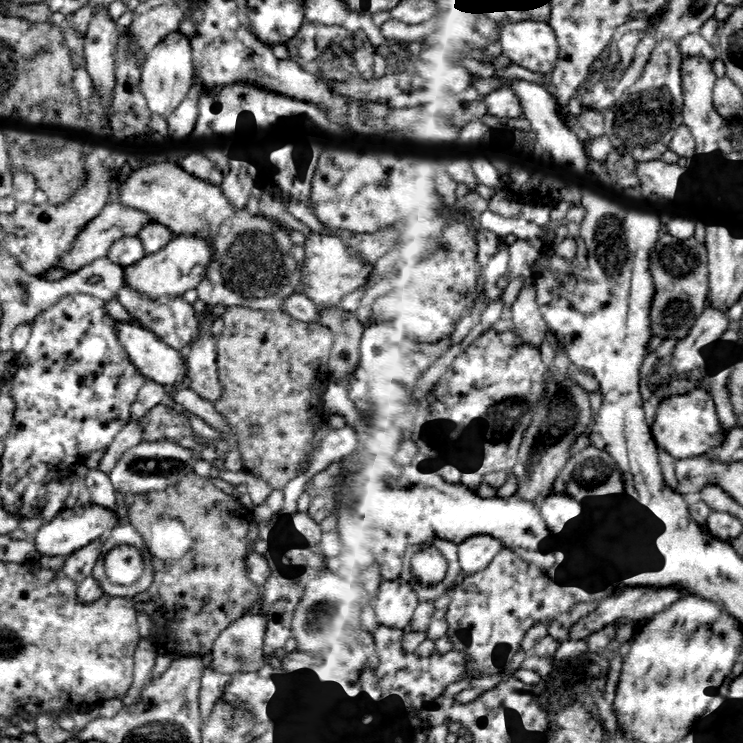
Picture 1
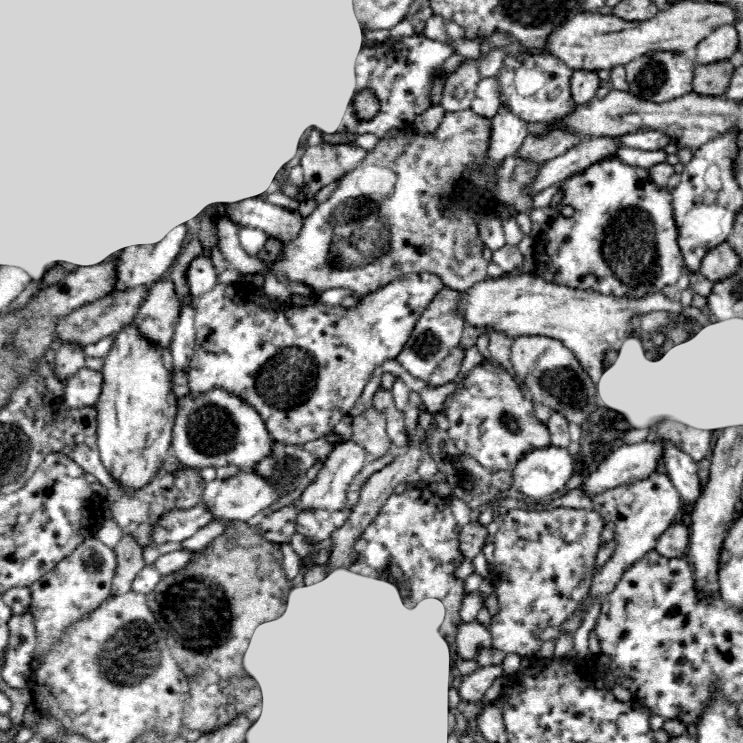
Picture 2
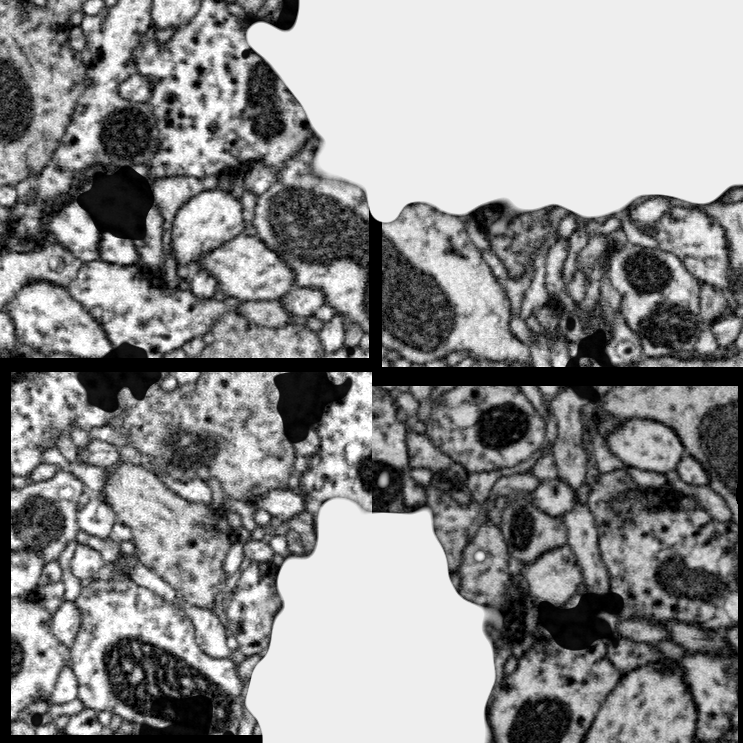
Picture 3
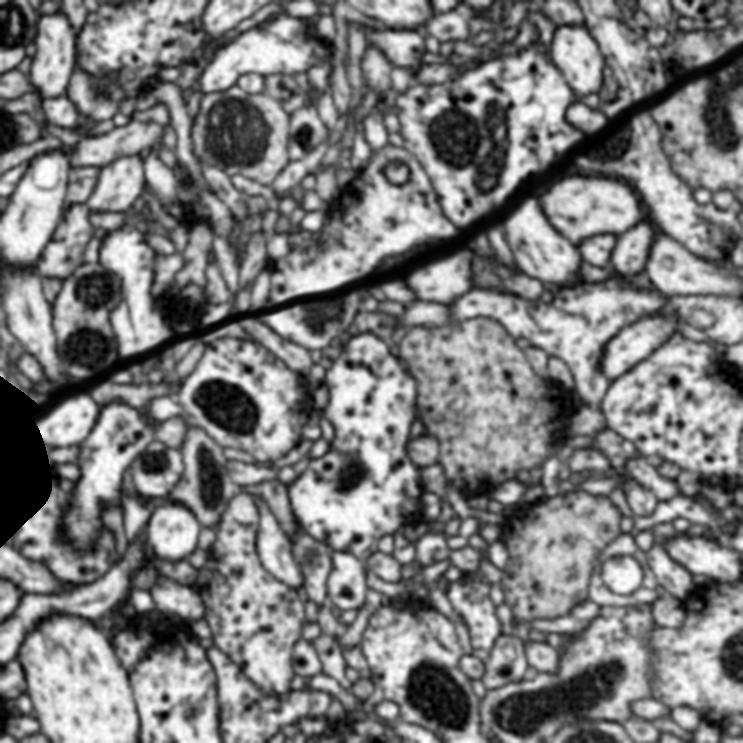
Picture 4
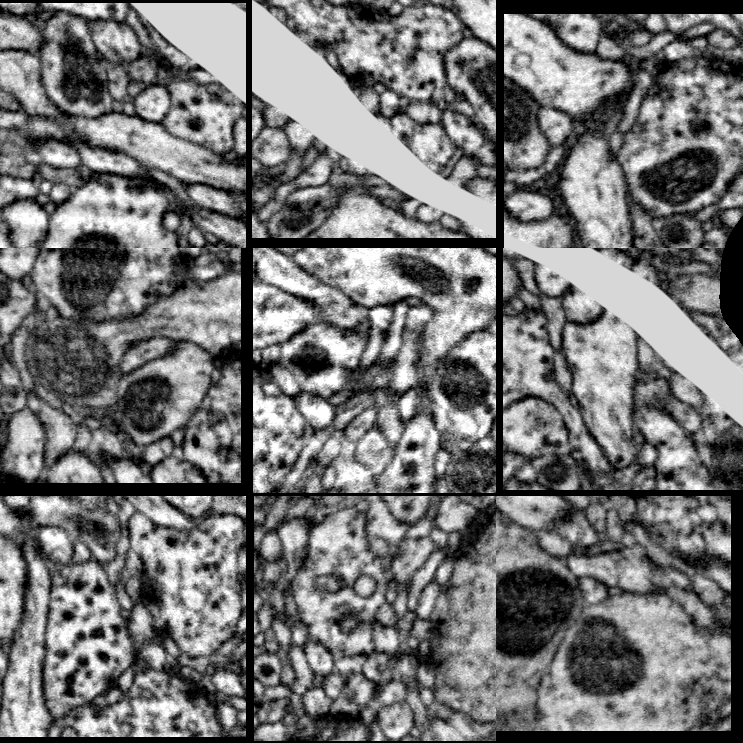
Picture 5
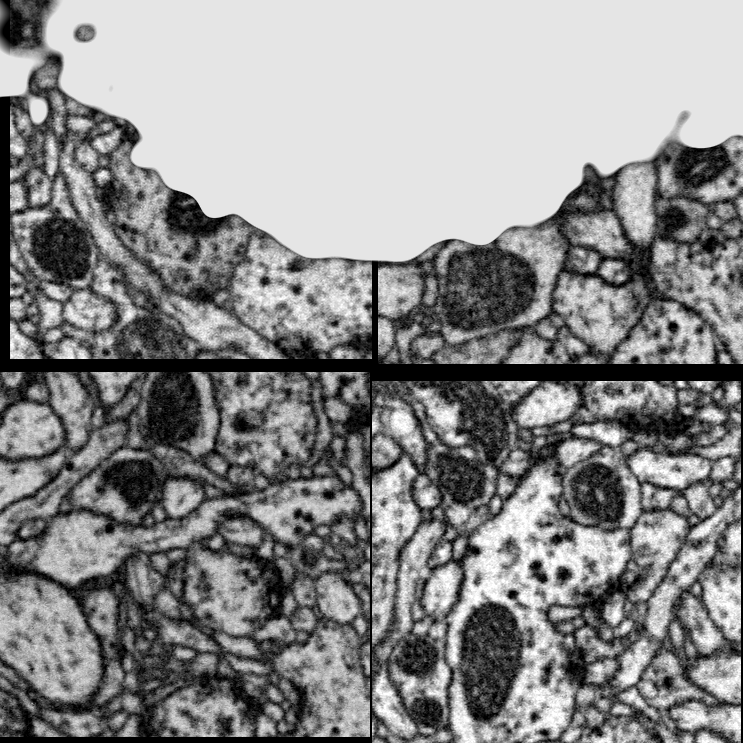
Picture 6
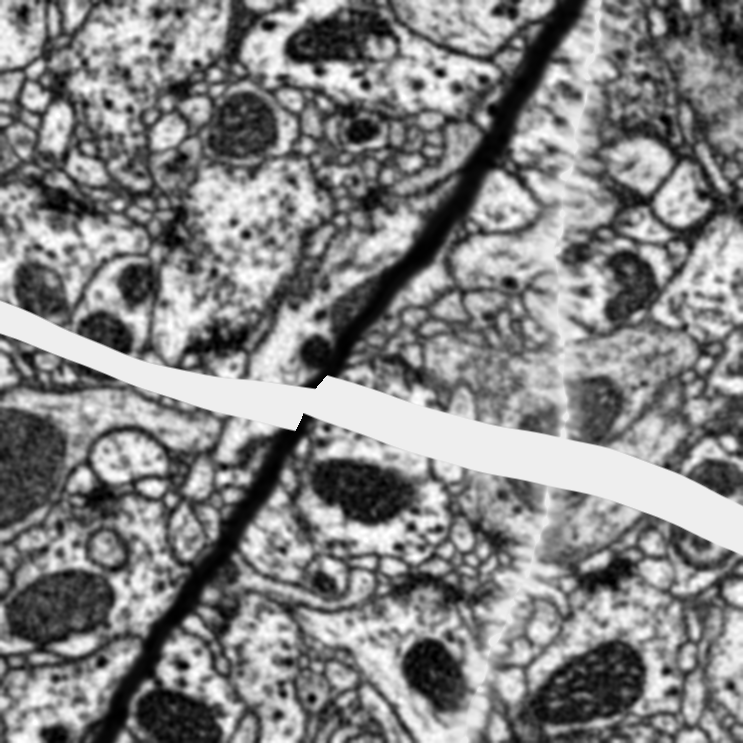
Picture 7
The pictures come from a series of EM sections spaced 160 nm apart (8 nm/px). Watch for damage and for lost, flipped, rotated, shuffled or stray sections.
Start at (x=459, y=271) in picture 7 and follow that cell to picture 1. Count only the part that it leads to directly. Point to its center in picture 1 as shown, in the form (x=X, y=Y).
(x=330, y=271)

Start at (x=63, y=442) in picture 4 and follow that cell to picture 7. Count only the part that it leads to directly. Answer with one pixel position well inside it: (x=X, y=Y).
(x=124, y=457)

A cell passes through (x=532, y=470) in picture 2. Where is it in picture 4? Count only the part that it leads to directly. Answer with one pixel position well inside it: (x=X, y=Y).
(x=173, y=532)

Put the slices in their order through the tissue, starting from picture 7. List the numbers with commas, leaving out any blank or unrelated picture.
7, 3, 4, 1, 6, 5, 2

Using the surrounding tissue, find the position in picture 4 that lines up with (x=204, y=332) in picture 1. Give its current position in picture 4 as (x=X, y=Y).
(x=534, y=342)

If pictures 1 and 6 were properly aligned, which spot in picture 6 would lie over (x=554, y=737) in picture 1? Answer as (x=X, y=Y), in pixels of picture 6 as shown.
(x=185, y=728)

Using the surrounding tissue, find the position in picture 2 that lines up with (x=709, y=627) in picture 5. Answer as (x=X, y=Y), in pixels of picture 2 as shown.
(x=11, y=626)

